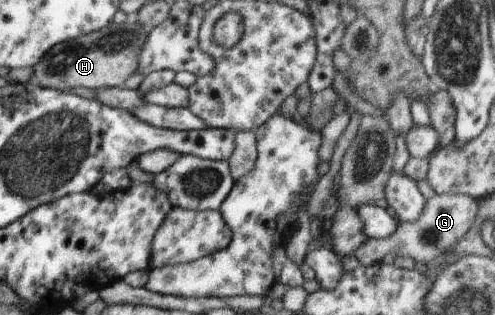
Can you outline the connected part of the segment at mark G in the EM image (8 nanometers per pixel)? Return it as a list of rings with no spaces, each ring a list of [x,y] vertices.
[[[435,194],[434,197],[427,199],[424,209],[420,212],[420,217],[416,221],[400,222],[392,235],[385,238],[368,238],[355,252],[355,257],[362,266],[371,266],[372,264],[382,263],[382,258],[388,253],[400,257],[410,257],[415,263],[428,263],[428,261],[441,261],[445,258],[449,249],[459,240],[464,239],[469,229],[473,226],[479,210],[477,198],[468,194]]]

